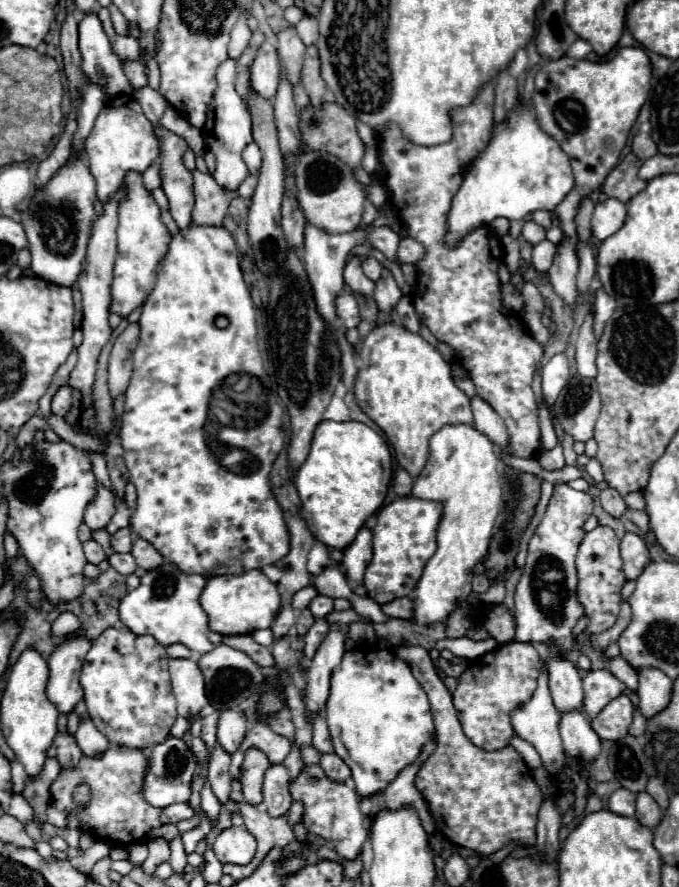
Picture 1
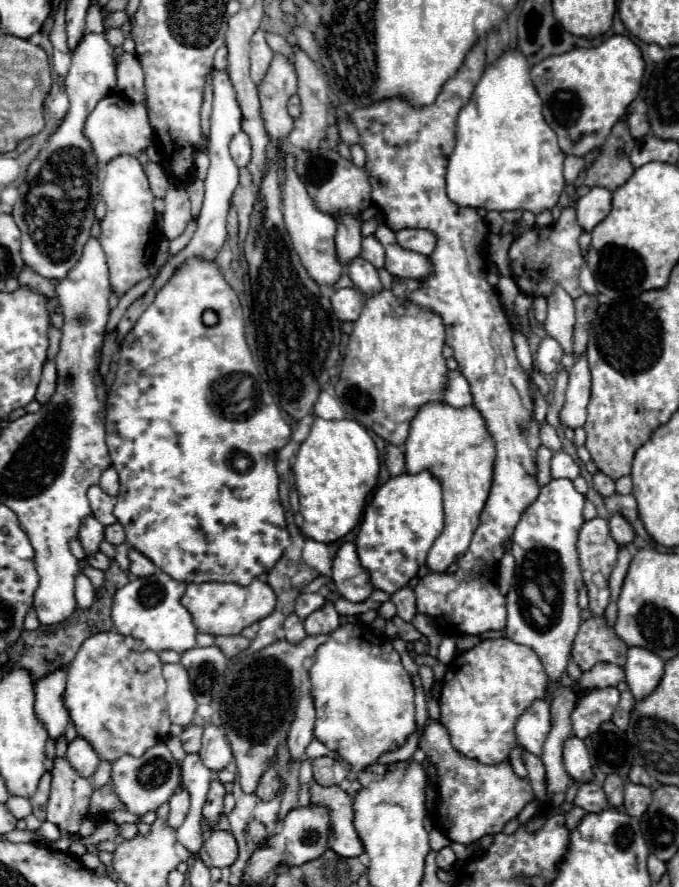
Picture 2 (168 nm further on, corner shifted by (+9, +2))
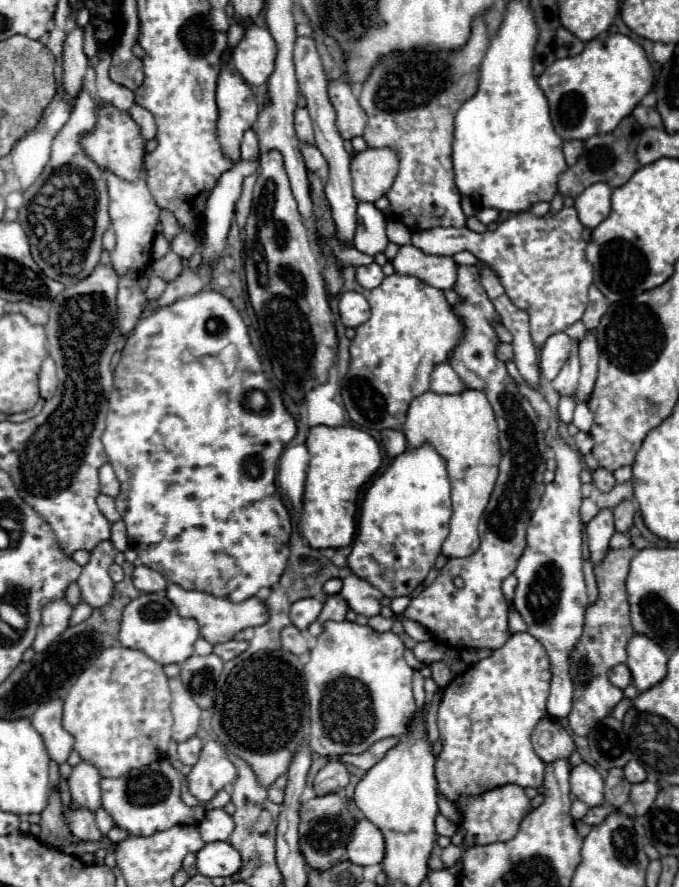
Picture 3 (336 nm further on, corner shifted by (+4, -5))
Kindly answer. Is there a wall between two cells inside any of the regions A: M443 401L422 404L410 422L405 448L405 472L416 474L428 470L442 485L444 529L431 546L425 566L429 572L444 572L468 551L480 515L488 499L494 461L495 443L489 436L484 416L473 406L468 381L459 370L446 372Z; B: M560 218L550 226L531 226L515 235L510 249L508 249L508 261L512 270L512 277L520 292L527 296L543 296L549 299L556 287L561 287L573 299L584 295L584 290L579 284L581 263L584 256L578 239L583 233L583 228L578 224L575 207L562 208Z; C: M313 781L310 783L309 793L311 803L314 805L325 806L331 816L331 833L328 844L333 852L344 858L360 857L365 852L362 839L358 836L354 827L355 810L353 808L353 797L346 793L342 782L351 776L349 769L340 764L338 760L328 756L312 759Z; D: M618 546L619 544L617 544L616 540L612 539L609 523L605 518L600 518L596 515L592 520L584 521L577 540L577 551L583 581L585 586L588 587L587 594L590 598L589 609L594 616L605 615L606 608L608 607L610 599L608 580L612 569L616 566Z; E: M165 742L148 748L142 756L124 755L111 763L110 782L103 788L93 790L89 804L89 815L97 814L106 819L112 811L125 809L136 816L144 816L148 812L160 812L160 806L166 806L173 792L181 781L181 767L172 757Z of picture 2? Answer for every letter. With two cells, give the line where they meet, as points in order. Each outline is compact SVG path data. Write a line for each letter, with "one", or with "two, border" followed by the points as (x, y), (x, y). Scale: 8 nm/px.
A: two, border (443, 400), (454, 407), (472, 405)
B: one
C: two, border (313, 781), (315, 780), (322, 786), (340, 785)
D: one
E: two, border (109, 784), (111, 791), (124, 808)

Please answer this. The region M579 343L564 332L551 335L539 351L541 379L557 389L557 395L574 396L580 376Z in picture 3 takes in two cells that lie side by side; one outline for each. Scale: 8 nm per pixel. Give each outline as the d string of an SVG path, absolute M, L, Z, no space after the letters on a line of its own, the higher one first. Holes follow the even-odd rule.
M564 332L551 335L539 351L538 364L541 379L551 382L557 377L570 355L570 337Z
M570 339L570 355L557 377L550 382L557 389L557 395L574 396L576 392L580 376L579 343L577 339Z

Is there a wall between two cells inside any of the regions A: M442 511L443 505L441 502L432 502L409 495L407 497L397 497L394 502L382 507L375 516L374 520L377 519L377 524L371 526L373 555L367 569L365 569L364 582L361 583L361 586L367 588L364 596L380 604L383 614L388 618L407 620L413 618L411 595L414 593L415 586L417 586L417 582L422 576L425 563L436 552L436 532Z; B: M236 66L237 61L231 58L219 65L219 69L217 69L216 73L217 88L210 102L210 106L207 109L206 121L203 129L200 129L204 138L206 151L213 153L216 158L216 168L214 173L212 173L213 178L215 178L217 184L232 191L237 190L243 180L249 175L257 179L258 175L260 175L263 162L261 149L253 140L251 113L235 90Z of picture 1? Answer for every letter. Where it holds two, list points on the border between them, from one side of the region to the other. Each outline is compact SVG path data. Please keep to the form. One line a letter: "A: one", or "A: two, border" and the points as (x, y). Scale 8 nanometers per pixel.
A: two, border (410, 596), (397, 597), (380, 605)
B: two, border (253, 141), (241, 154), (250, 174)

